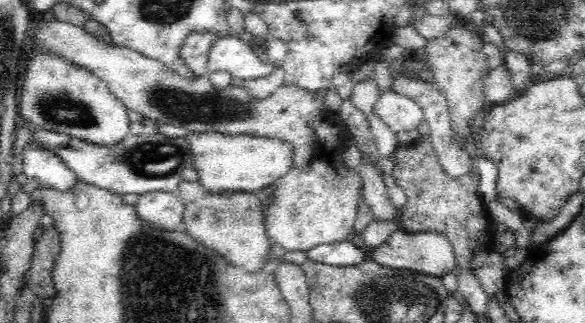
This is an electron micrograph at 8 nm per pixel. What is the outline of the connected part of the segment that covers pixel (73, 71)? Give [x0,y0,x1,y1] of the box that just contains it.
[18,49,129,147]

